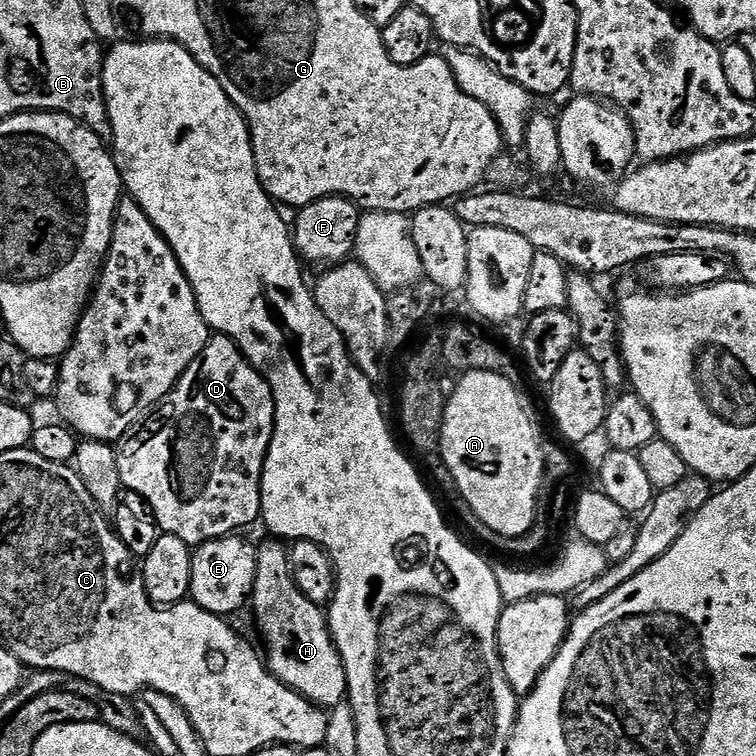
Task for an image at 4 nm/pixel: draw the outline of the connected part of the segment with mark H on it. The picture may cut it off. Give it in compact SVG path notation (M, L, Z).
M280 542L272 543L276 544L259 545L256 577L250 597L250 609L256 615L256 624L268 647L267 663L286 686L301 692L321 708L331 710L337 704L345 703L348 679L342 658L332 641L332 631L328 629L325 609L310 602L310 598L306 598L294 582L288 548Z

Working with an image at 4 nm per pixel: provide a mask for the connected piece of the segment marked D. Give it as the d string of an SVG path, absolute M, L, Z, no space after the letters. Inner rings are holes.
M209 335L204 341L203 350L197 352L195 358L190 362L190 366L176 379L176 385L170 389L168 395L155 405L147 415L136 419L126 430L126 434L122 434L120 439L115 441L114 447L118 458L120 483L127 491L137 492L146 501L154 514L156 525L159 526L161 533L182 538L182 542L186 542L190 546L199 546L208 540L217 540L222 536L239 533L244 530L240 528L248 528L255 520L257 523L261 519L262 494L260 493L260 483L262 482L266 454L272 441L275 425L276 407L272 397L272 388L264 381L264 375L241 354L240 347L229 336Z

